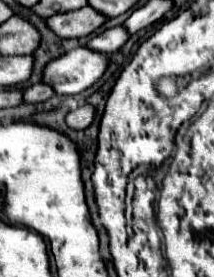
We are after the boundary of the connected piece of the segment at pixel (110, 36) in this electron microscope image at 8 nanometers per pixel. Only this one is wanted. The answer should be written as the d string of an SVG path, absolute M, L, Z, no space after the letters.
M117 26L117 28L109 28L103 34L91 38L87 42L87 46L89 46L89 50L101 52L101 54L113 54L127 42L127 38L129 38L127 30L123 26Z

